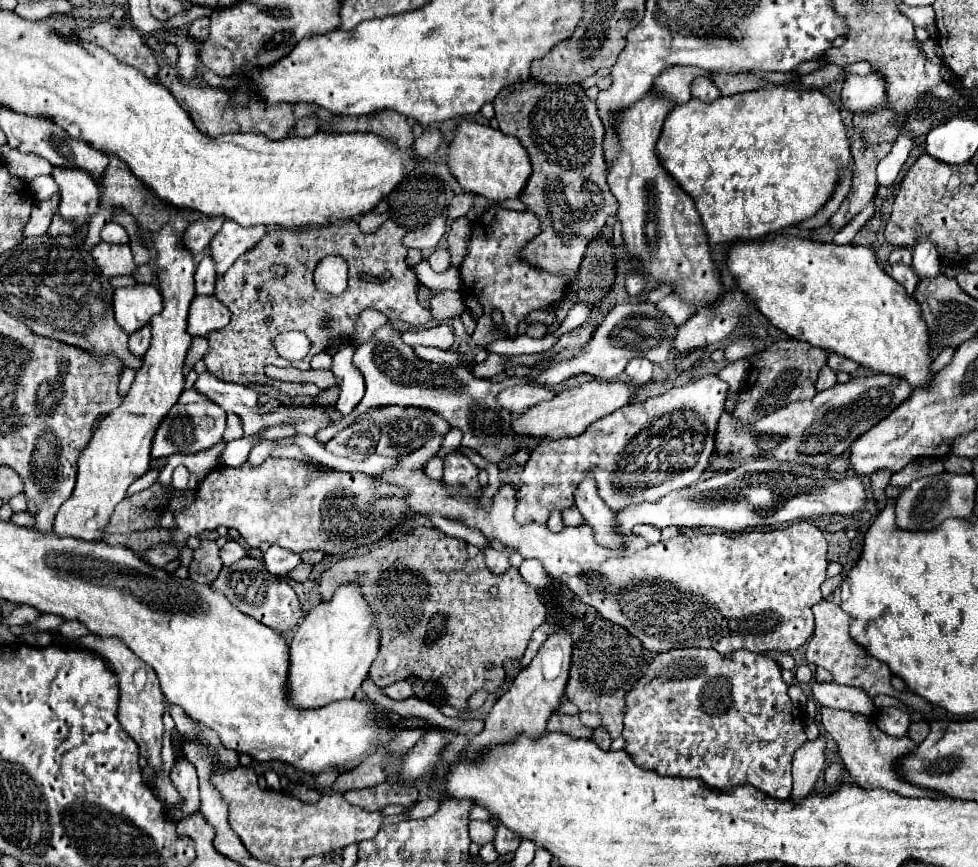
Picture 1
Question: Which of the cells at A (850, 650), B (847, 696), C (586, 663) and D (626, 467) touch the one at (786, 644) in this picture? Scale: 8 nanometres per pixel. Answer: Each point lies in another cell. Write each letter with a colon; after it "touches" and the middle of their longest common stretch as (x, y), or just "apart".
A: touches (814, 620)
B: apart
C: touches (626, 629)
D: touches (514, 512)

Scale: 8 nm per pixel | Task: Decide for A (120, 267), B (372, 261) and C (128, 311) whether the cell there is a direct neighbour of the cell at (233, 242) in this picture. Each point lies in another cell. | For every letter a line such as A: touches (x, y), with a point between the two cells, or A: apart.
A: apart
B: touches (243, 254)
C: apart

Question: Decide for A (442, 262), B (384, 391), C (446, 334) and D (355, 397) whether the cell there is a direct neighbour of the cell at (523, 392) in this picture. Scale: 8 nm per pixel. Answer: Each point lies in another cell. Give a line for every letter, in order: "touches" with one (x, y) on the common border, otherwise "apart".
A: apart
B: touches (506, 388)
C: apart
D: apart

